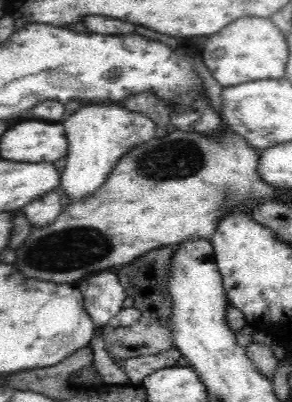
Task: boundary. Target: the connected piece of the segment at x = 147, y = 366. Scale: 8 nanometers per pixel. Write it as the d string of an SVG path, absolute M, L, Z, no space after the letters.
M173 348L173 350L167 350L167 352L161 352L161 354L155 354L155 356L139 356L139 358L127 358L123 360L119 366L125 370L129 382L133 384L141 384L149 374L161 370L161 368L171 368L171 366L177 366L177 364L183 364L183 354Z

